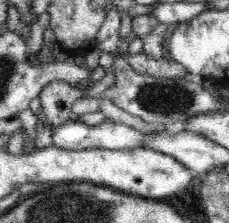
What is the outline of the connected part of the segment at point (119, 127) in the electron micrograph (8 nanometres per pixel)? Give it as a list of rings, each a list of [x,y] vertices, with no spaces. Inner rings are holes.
[[[69,120],[57,127],[51,127],[54,146],[67,150],[144,148],[145,134],[125,123],[104,121],[96,126]]]

